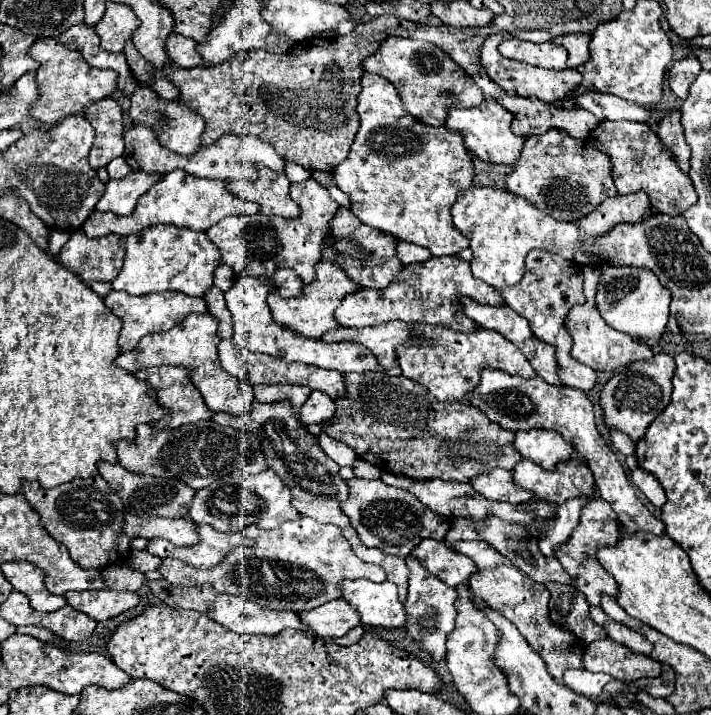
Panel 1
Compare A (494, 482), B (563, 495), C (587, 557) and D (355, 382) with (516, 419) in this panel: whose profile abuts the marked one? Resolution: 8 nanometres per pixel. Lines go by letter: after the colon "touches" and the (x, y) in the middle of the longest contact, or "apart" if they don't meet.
A: apart
B: touches (590, 469)
C: touches (614, 512)
D: touches (489, 417)

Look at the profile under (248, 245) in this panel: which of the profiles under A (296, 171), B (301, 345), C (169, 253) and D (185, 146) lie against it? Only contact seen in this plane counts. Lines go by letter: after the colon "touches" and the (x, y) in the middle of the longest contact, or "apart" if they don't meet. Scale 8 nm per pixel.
A: touches (301, 181)
B: touches (273, 271)
C: touches (215, 246)
D: apart

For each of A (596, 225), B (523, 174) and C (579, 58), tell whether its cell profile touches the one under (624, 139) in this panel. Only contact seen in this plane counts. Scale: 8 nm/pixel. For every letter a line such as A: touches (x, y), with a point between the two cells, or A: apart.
A: touches (641, 191)
B: touches (610, 161)
C: apart

